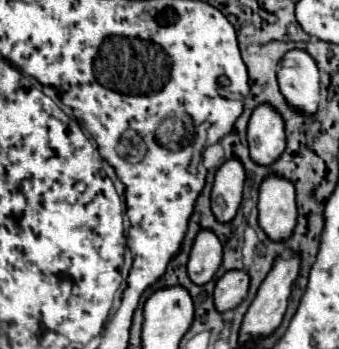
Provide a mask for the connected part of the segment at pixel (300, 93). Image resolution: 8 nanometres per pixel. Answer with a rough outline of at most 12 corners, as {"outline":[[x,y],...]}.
{"outline":[[303,49],[277,65],[287,103],[313,115],[319,69]]}

